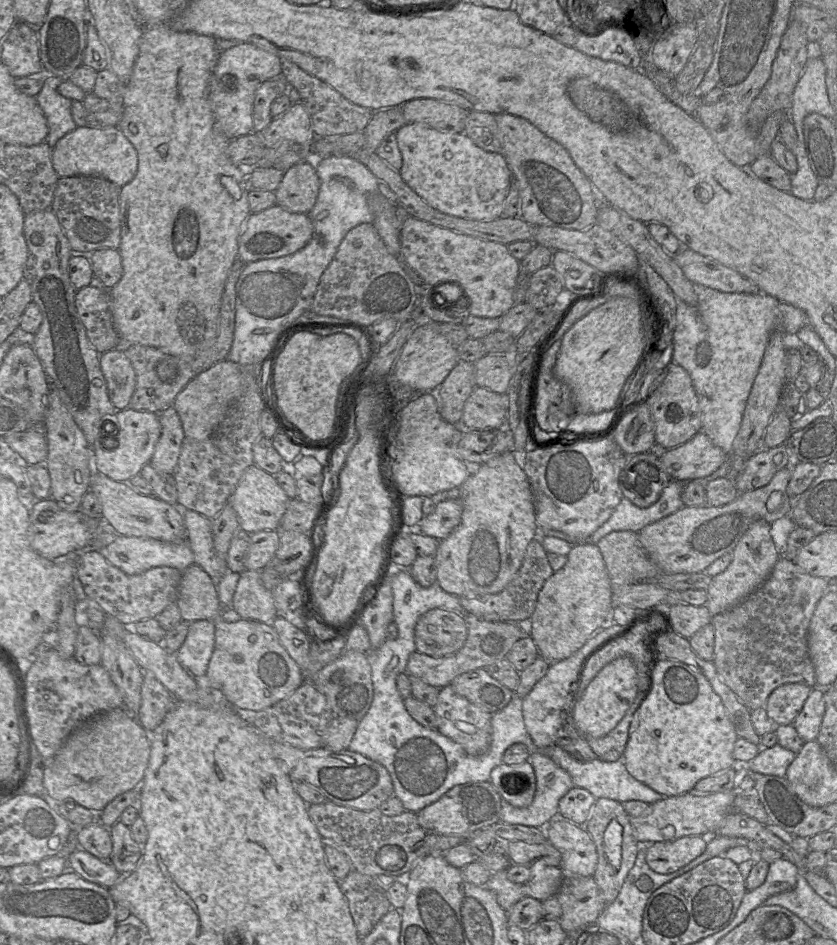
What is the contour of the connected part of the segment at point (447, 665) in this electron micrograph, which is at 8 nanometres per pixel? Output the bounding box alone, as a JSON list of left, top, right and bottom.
[406,614,527,689]

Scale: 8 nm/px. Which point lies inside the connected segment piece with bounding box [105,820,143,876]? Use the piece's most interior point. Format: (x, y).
(126, 855)

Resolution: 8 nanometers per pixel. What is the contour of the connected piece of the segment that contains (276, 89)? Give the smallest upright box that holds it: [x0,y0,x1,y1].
[253,75,288,133]

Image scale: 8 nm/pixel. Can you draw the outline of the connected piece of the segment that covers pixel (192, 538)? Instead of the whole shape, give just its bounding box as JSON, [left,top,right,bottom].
[99,508,228,584]

